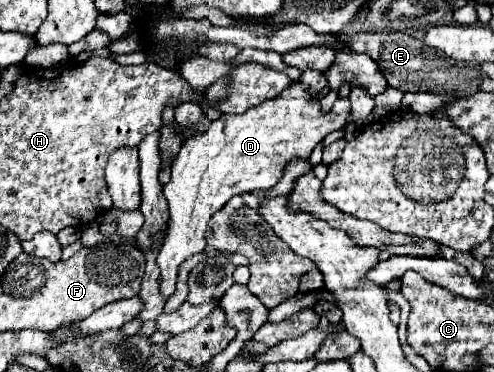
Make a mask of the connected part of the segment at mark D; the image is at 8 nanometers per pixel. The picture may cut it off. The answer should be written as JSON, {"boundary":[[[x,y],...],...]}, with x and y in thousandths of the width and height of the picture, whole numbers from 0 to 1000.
{"boundary":[[[591,223],[571,245],[571,255],[486,309],[453,304],[445,320],[425,331],[421,352],[397,358],[385,379],[372,379],[348,438],[348,476],[332,497],[344,605],[316,691],[316,712],[324,718],[320,766],[332,804],[352,793],[360,723],[372,696],[417,664],[413,632],[433,567],[449,562],[457,540],[482,519],[555,503],[583,433],[623,427],[644,379],[652,379],[664,358],[700,341],[709,304],[704,266],[684,266],[660,309],[648,304],[648,282],[632,282],[628,266],[632,255],[611,223]]]}

